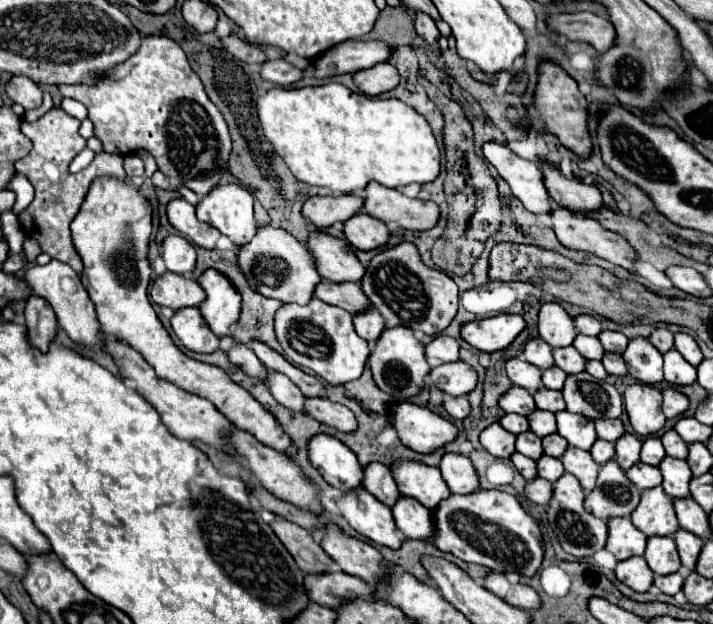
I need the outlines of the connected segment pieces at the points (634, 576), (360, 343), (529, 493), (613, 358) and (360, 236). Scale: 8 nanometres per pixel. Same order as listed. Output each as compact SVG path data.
M632 556L616 564L616 578L636 592L646 592L654 580L654 572L648 568L644 556Z
M312 298L304 306L282 304L274 316L274 330L284 354L294 364L310 368L328 384L338 386L362 376L370 346L364 338L356 334L350 312L344 312L342 308L336 308L332 304L324 304L318 298Z
M536 476L534 480L530 480L524 488L524 494L528 500L536 502L536 504L548 504L548 496L552 496L552 484L540 476Z
M606 352L606 354L602 356L602 364L604 364L604 368L606 368L608 374L624 376L624 374L628 372L628 370L626 370L626 364L624 364L624 360L622 360L622 356L616 354L616 352Z
M358 212L344 222L344 236L358 250L374 250L388 242L390 232L384 222Z

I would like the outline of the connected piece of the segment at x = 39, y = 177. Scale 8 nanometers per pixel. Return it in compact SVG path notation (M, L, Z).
M60 108L48 110L36 122L24 120L22 132L32 140L34 148L28 156L16 162L16 172L24 174L36 190L32 204L18 214L18 220L22 220L20 222L22 230L26 232L28 238L32 238L40 244L42 252L50 254L52 258L56 258L60 262L66 262L72 270L76 270L76 274L82 274L82 260L80 260L76 248L72 244L72 238L70 238L70 222L78 214L94 178L112 176L118 180L126 180L126 172L122 166L120 154L103 152L96 154L88 168L70 174L68 166L70 166L72 158L84 150L84 138L78 134L78 128L80 128L80 120L68 116Z

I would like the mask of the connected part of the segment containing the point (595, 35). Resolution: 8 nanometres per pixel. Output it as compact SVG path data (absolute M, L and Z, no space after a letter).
M554 10L548 16L548 24L552 30L562 32L568 40L584 40L592 44L598 52L608 52L608 48L616 46L616 32L610 20L594 16L592 12L558 12Z

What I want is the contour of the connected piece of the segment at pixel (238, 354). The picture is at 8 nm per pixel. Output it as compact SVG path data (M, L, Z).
M234 342L232 348L226 352L228 360L236 366L240 366L244 372L248 372L248 376L256 376L260 380L264 380L264 366L260 364L260 360L256 358L256 354L240 342Z

